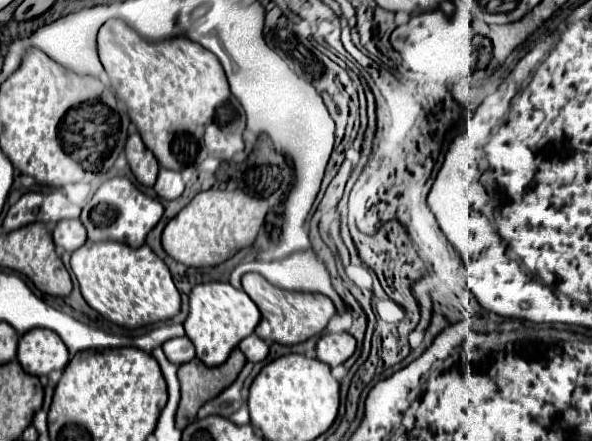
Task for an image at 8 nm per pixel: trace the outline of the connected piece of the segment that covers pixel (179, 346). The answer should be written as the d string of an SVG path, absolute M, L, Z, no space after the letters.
M182 336L182 338L172 338L172 340L164 342L162 350L164 350L166 358L168 358L172 364L176 364L176 366L186 364L186 362L190 362L190 360L194 358L194 346L192 346L192 342L190 342L186 336Z

